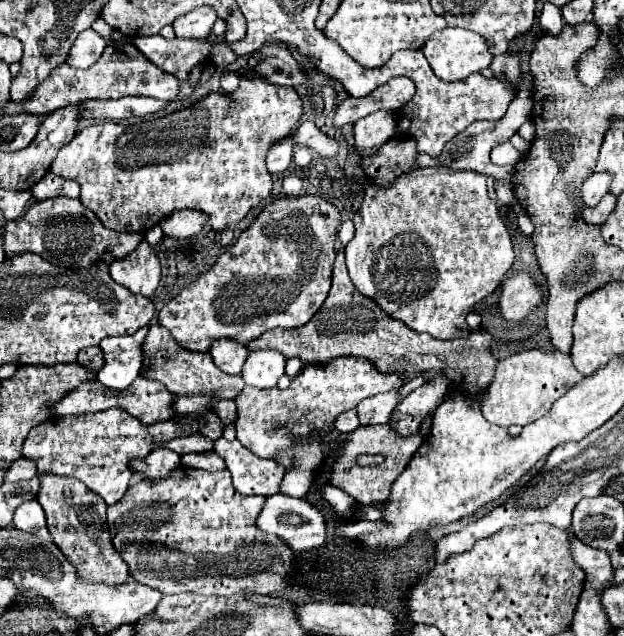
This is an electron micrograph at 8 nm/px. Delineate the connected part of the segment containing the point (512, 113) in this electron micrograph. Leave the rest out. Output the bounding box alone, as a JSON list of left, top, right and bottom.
[438,88,532,178]

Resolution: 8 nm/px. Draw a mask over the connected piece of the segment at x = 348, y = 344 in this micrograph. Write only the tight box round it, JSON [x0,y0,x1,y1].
[246,252,498,394]

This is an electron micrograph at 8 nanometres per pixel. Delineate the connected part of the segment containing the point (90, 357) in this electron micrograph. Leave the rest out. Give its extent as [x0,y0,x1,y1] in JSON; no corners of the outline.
[78,346,104,372]

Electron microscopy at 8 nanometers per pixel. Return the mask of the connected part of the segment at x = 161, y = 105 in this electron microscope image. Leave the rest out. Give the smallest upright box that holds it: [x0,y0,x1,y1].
[82,96,168,120]

